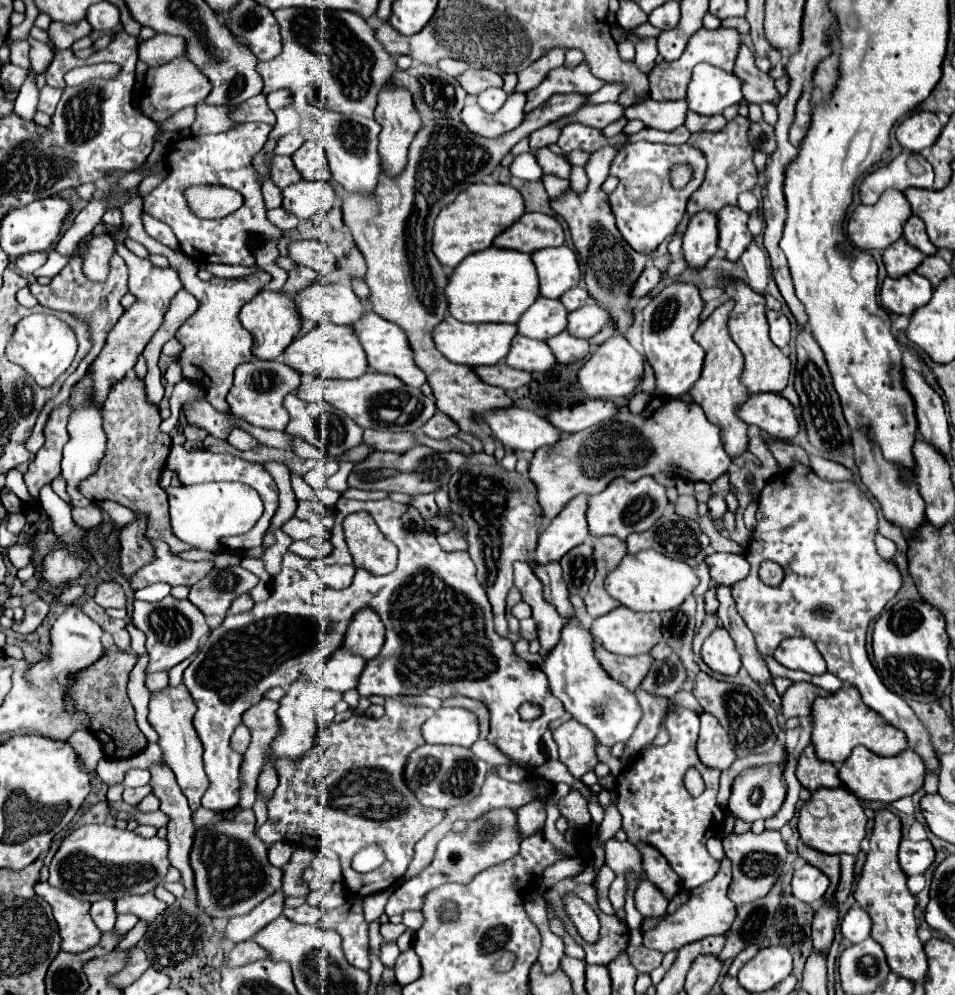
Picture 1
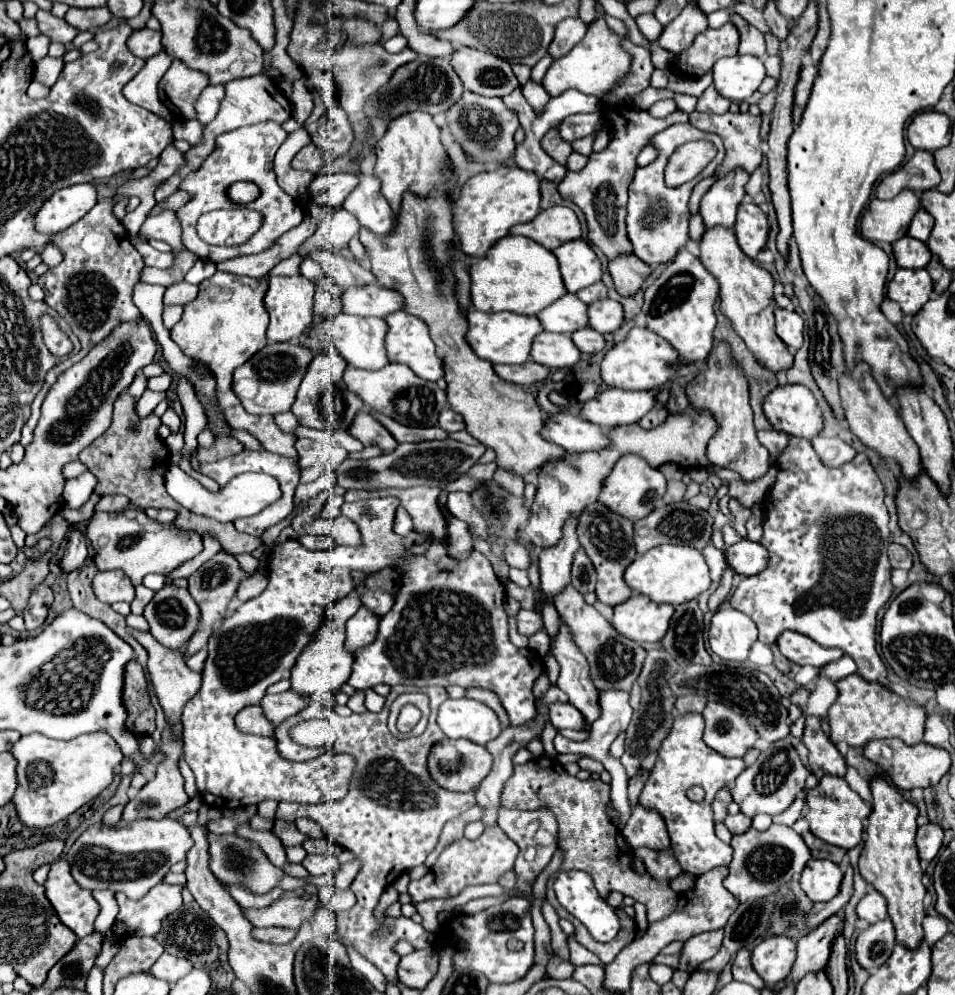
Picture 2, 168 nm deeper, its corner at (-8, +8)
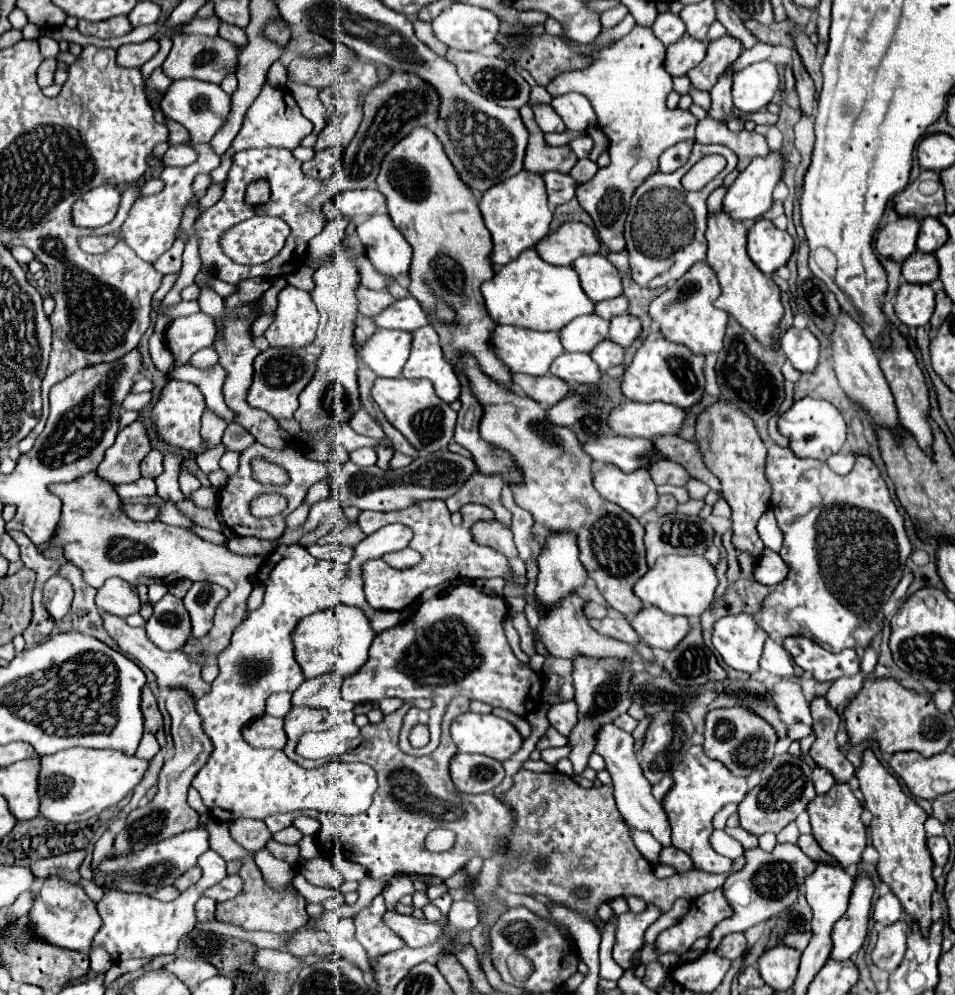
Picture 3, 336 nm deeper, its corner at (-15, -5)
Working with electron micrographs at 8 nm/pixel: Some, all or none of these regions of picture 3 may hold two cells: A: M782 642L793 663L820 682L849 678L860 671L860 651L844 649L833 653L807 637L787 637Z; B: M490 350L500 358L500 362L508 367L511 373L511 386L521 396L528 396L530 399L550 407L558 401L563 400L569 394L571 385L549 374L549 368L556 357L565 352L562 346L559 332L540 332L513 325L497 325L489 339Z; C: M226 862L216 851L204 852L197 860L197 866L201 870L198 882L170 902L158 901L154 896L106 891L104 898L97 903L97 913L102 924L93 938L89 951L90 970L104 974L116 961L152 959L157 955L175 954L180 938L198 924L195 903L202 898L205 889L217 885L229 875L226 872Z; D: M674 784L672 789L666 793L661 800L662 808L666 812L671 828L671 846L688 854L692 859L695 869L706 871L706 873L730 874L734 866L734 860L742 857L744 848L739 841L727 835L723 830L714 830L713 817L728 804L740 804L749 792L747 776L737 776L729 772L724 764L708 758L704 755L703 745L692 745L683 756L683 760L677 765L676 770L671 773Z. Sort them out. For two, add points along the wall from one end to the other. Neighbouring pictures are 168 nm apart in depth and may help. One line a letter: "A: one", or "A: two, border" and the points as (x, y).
A: one
B: two, border (511, 374), (520, 372), (533, 376), (549, 375)
C: two, border (92, 947), (100, 946), (113, 961)
D: two, border (715, 830), (710, 835), (709, 841), (711, 845), (720, 854), (728, 856), (733, 860)

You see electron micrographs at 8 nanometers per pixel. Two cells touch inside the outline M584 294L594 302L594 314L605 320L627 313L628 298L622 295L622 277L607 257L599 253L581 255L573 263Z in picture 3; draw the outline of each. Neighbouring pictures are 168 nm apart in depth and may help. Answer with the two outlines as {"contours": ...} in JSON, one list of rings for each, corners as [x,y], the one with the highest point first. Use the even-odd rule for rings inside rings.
{"contours":[[[[599,253],[581,255],[573,263],[584,294],[594,304],[622,295],[622,277],[607,257]]],[[[623,295],[613,297],[613,299],[605,299],[594,304],[594,314],[599,315],[605,320],[610,320],[615,315],[627,313],[628,298]]]]}

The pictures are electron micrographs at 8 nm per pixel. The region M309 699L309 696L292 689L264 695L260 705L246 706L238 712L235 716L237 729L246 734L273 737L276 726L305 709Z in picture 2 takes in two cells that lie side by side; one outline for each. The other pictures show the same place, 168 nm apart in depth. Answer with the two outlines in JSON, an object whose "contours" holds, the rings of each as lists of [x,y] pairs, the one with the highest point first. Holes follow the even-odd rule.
{"contours":[[[[286,690],[280,694],[264,695],[260,705],[268,720],[273,721],[274,726],[281,724],[286,718],[296,715],[309,704],[310,697],[296,690]]],[[[261,705],[242,708],[235,716],[235,723],[237,729],[246,734],[273,737],[276,730],[273,721],[268,720],[268,716],[263,713]]]]}

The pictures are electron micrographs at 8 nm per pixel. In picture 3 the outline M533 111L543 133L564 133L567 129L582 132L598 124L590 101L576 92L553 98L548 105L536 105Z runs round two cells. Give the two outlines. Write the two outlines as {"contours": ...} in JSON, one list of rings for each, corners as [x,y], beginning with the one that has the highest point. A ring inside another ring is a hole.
{"contours":[[[[566,93],[553,98],[551,108],[565,123],[565,130],[586,131],[588,127],[597,125],[597,117],[590,101],[580,93]]],[[[551,104],[536,105],[533,108],[536,123],[540,126],[540,130],[544,132],[564,133],[565,123],[561,121],[561,117],[555,114]]]]}

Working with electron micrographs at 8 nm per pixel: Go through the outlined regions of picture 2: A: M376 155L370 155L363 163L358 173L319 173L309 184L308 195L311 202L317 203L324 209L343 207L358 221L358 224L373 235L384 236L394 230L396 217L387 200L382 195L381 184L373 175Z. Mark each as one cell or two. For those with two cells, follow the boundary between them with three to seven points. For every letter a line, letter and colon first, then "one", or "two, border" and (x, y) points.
A: two, border (356, 173), (355, 175), (359, 182), (356, 188), (342, 202), (342, 205)

